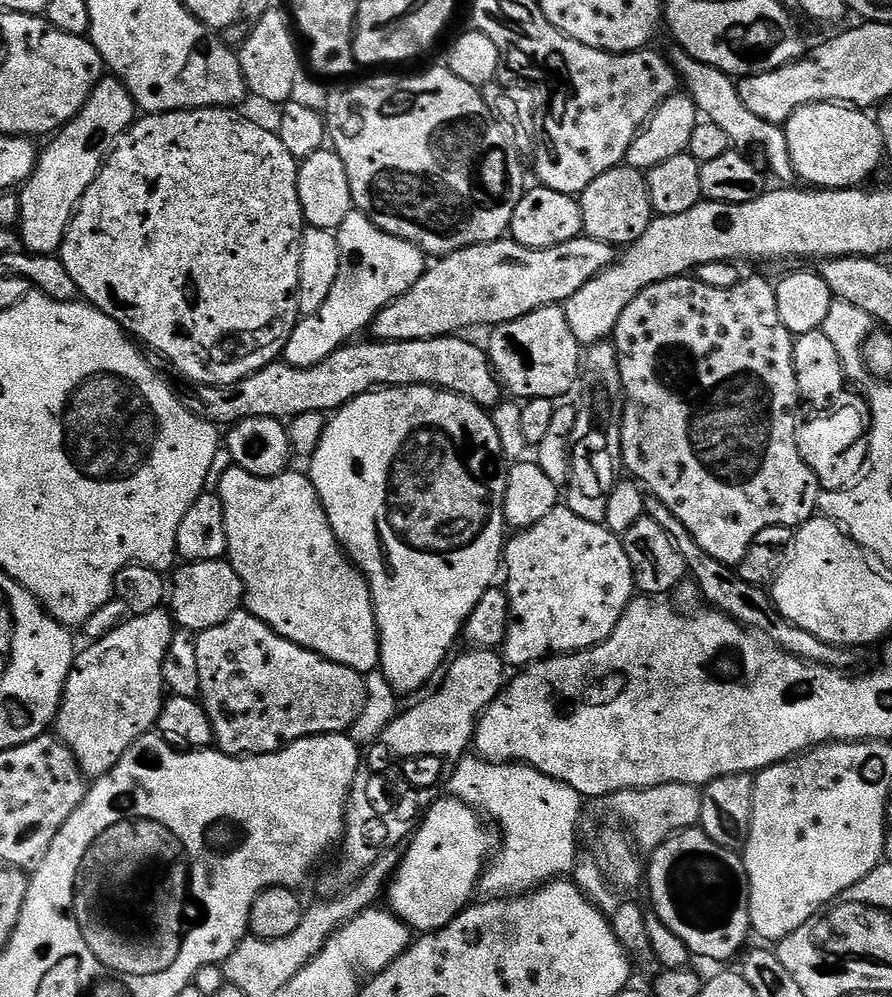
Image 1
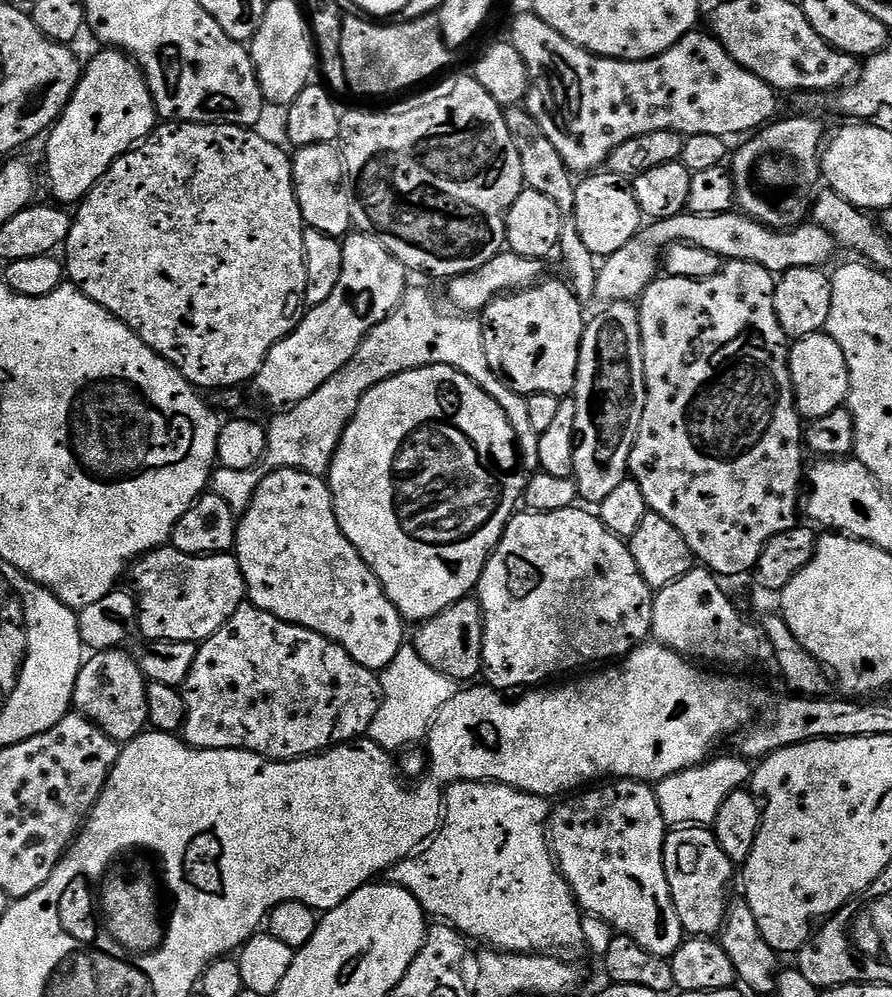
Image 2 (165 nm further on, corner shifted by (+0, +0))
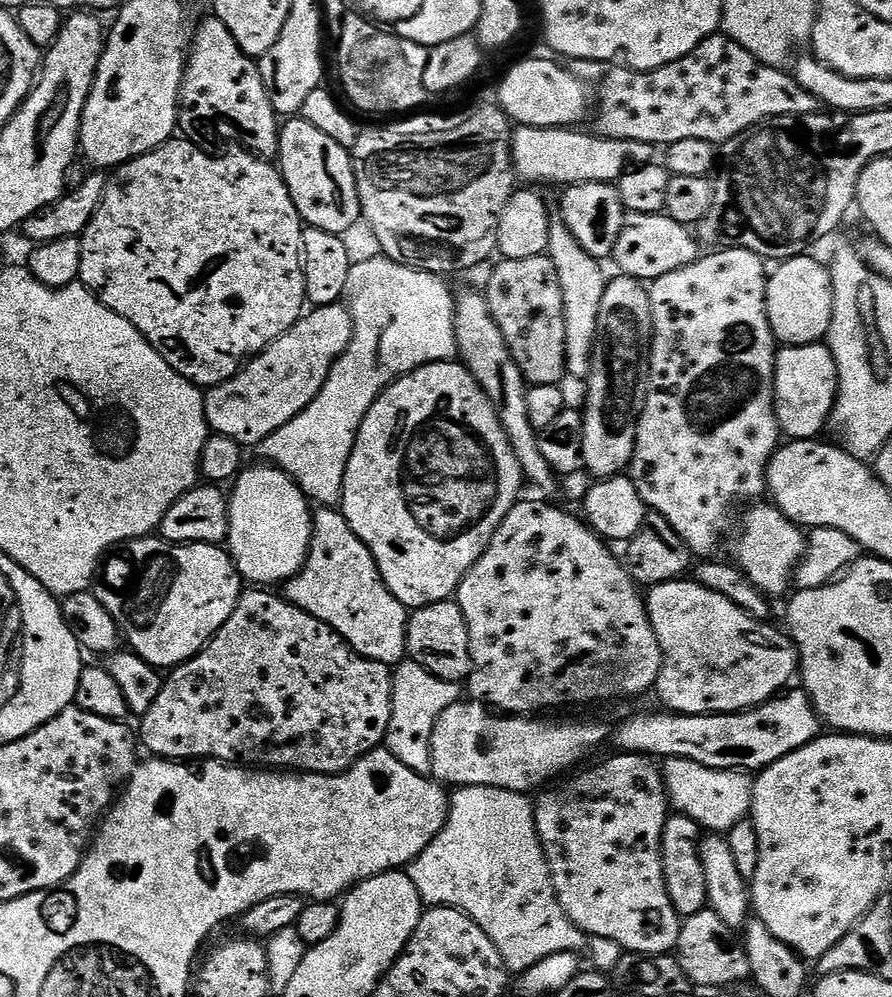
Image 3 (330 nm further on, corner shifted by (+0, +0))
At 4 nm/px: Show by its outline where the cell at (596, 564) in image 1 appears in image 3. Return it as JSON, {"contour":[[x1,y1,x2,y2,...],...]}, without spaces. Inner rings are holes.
{"contour":[[521,499,512,505,506,518,488,543,488,549,478,558,476,565,464,575,464,580,454,597,466,618,470,634,472,673,468,675,466,688,472,691,471,699,500,714,544,714,547,708,564,708,567,704,600,704,603,700,628,700,631,696,651,693,656,679,664,667,664,655,658,646,658,638,648,621,645,597,635,580,628,575,628,569,612,557,607,543,597,536,583,519,571,516,560,508,548,504,535,504,532,500]]}

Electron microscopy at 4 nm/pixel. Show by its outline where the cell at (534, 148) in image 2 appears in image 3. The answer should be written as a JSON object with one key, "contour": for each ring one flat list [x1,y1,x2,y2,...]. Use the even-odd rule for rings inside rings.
{"contour":[[556,206,549,211,550,238,547,255,558,270,558,282,562,286,564,321,566,322,566,372,569,377,586,378,592,372,592,352,596,349,598,334,598,310,602,310,602,294,606,294,609,277,604,276,601,261,596,260,570,234,570,226,562,218,562,210]]}

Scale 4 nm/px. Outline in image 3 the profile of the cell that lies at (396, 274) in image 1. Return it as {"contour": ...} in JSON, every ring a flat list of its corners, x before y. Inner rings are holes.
{"contour":[[343,303,316,306,286,334,282,334,274,343,268,345,262,352,257,352,245,363,240,371,235,372,228,380,211,385,204,398,204,413,208,419,209,429,215,435,234,438,241,446,258,446,270,434,277,432,286,422,290,422,322,390,334,362,346,349,352,340,352,313]]}

